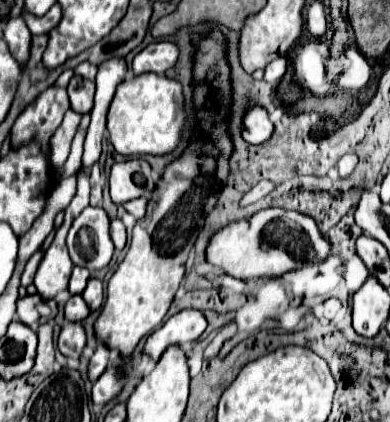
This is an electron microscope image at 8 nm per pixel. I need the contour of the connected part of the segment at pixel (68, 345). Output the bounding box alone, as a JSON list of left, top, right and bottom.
[59,322,85,360]

